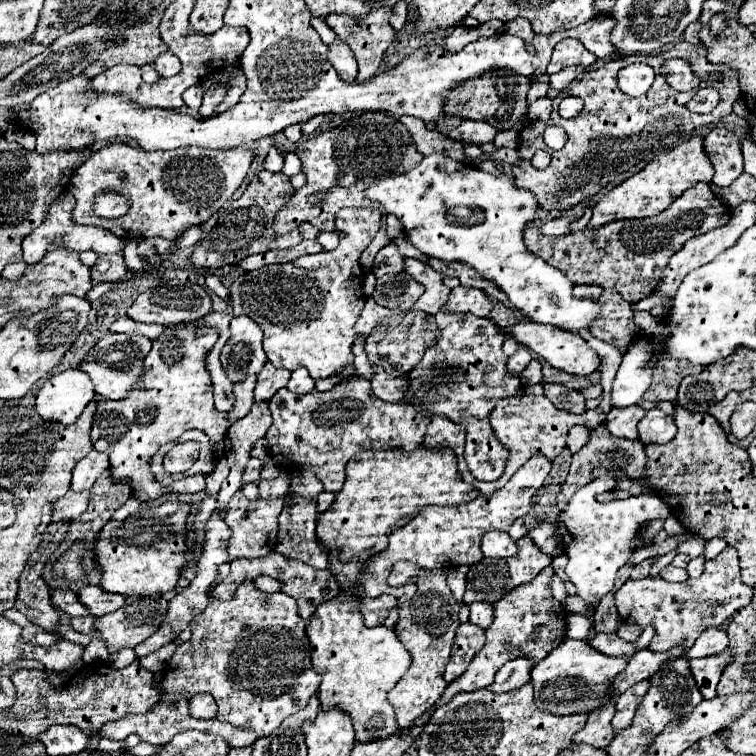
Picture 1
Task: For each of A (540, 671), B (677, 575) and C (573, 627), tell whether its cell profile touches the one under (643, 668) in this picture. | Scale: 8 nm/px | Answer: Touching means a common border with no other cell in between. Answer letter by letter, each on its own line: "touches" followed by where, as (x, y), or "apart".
A: touches (614, 678)
B: apart
C: apart

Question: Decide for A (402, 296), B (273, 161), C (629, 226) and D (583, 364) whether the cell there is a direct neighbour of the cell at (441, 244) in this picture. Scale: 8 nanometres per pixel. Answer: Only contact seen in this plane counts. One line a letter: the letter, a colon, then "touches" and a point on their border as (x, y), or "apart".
A: apart
B: apart
C: touches (542, 258)
D: touches (549, 325)

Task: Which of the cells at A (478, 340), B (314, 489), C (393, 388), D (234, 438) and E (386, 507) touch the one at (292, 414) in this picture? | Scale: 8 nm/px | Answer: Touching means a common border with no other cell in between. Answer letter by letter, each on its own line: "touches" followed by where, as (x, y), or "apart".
A: touches (418, 408)
B: touches (313, 474)
C: touches (382, 399)
D: touches (271, 418)
E: touches (375, 450)

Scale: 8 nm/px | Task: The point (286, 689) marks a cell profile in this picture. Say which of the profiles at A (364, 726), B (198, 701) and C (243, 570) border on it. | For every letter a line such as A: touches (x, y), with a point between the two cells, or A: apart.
A: touches (310, 657)
B: touches (211, 696)
C: touches (296, 603)

